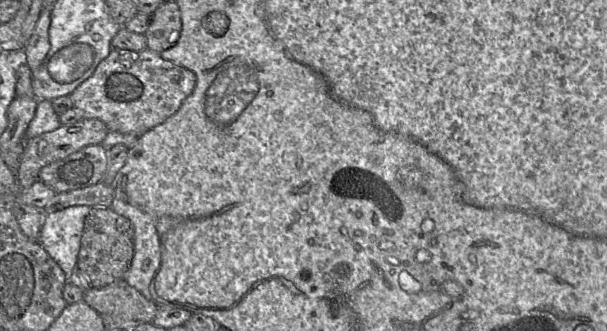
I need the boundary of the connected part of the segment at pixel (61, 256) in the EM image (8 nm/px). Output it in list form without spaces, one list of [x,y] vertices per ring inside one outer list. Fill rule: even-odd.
[[[86,205],[72,206],[55,212],[48,212],[43,219],[39,242],[44,250],[64,271],[66,278],[77,268],[77,257],[81,246],[85,219],[91,211]]]

